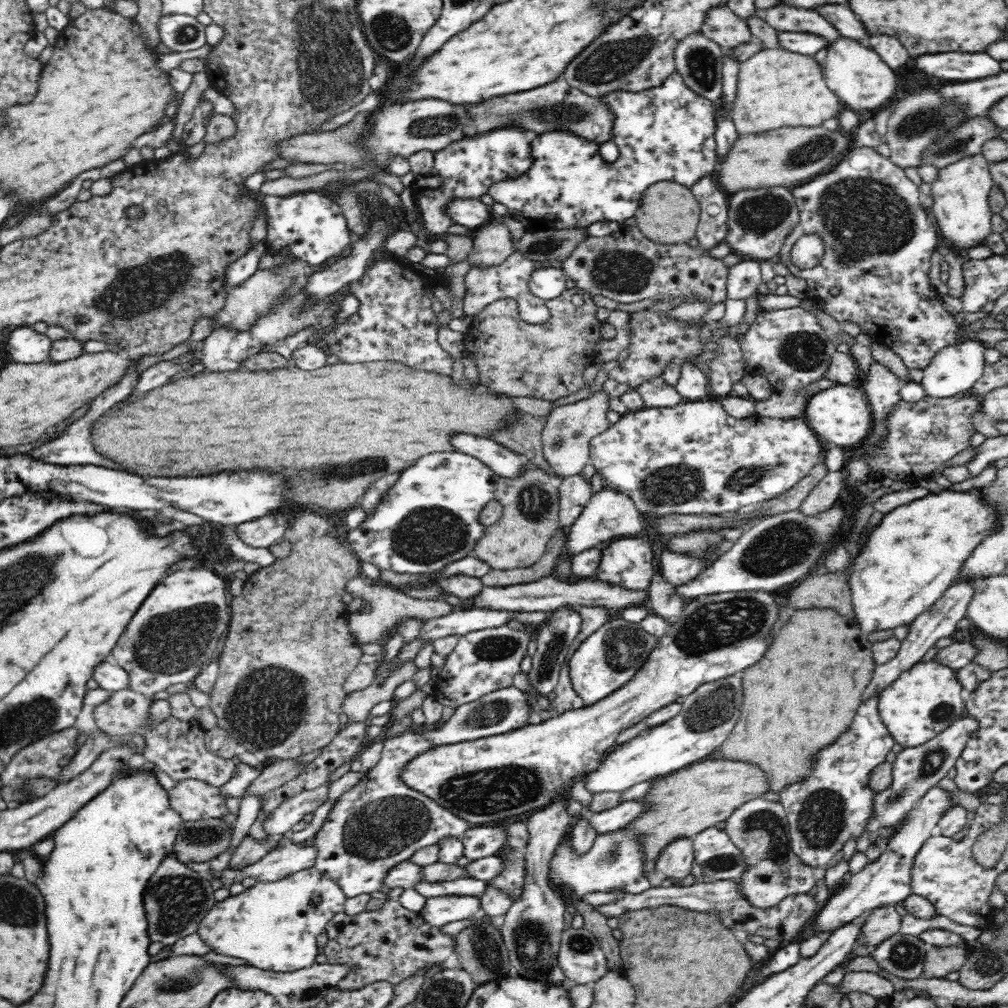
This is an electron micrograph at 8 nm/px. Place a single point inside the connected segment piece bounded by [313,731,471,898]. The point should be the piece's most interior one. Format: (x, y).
(378, 823)

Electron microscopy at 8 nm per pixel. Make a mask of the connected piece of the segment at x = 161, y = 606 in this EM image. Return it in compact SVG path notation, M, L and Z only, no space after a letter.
M199 566L170 573L162 584L156 586L156 590L152 590L152 596L148 596L148 600L136 612L134 620L126 626L126 632L112 649L114 662L127 672L127 689L145 696L154 703L158 692L166 692L174 684L191 686L194 678L202 672L203 666L220 656L216 653L218 642L231 619L229 600L227 578L214 570Z

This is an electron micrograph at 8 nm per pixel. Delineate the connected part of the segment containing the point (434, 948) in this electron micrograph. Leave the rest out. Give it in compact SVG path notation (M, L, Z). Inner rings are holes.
M384 900L379 909L360 912L354 916L346 916L340 912L334 916L325 931L328 935L328 944L323 953L326 964L350 967L350 972L338 981L336 991L359 990L379 980L398 984L420 968L430 966L432 962L444 962L454 952L454 938L442 935L437 927L428 927L428 924L422 923L419 913L406 910L397 900Z

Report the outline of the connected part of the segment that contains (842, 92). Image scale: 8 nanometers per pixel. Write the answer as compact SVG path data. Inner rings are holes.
M840 35L840 38L827 48L825 64L822 67L828 88L836 93L843 106L849 107L854 112L884 107L893 101L892 96L898 86L895 70L861 41Z

